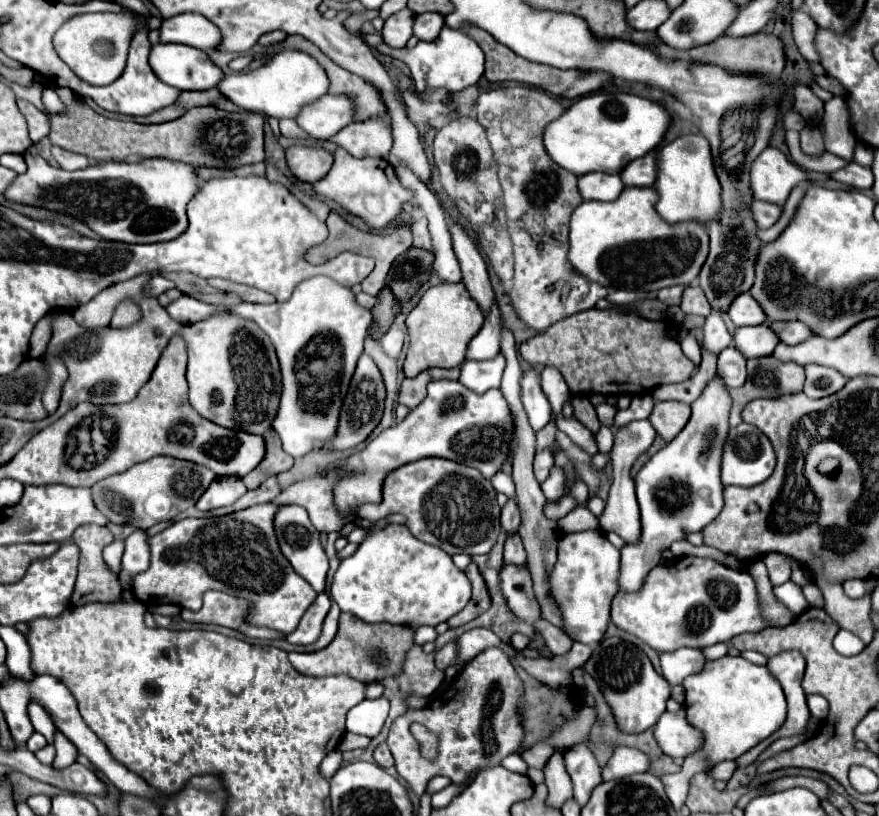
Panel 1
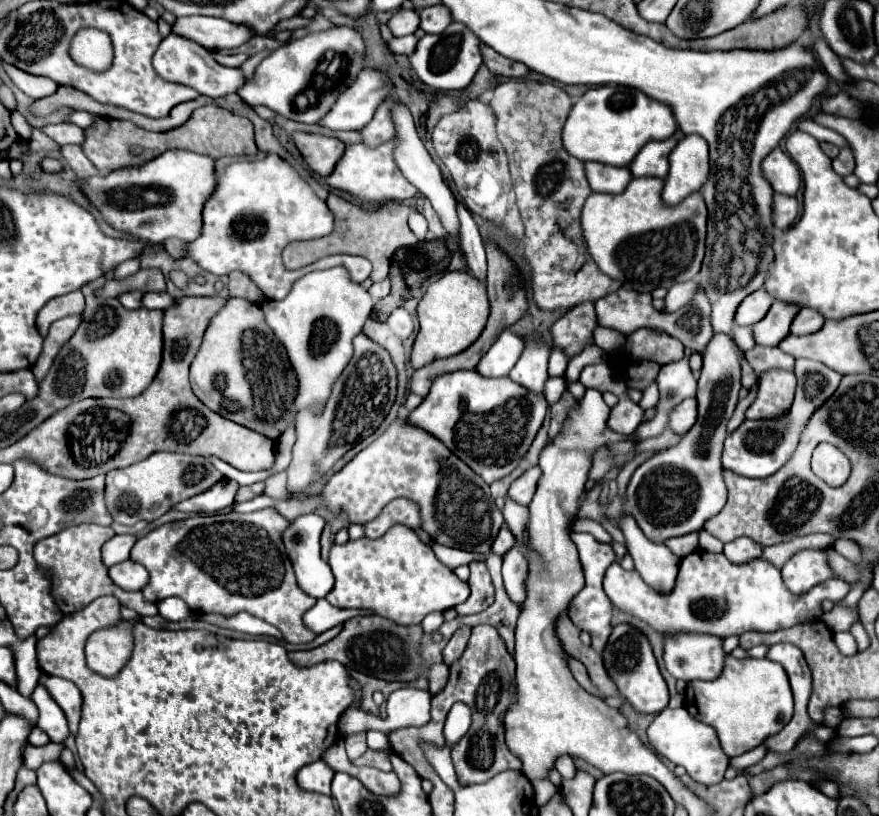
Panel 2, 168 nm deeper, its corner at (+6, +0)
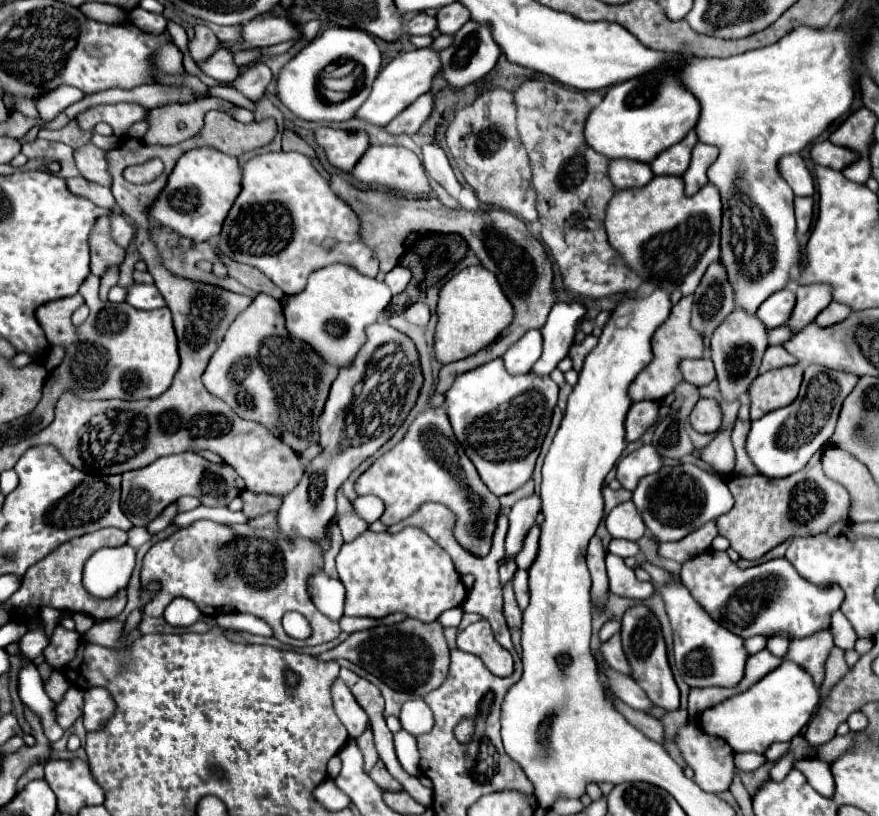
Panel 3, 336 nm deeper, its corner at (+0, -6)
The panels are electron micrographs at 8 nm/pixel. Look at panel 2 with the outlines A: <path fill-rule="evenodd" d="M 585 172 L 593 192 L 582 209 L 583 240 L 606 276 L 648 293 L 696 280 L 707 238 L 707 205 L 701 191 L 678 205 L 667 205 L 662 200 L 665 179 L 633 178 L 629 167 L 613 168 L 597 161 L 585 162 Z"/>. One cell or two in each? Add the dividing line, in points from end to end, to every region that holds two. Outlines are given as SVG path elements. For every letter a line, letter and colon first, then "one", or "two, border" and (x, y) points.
A: two, border (632, 177), (621, 192), (593, 192)

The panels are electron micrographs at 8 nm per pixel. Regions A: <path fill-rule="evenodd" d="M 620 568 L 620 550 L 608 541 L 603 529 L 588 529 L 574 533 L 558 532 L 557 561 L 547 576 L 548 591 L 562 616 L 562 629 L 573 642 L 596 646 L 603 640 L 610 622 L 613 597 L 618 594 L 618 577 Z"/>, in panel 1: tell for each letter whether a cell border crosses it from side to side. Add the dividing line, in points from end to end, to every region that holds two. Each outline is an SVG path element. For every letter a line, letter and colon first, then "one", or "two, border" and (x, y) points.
A: one

